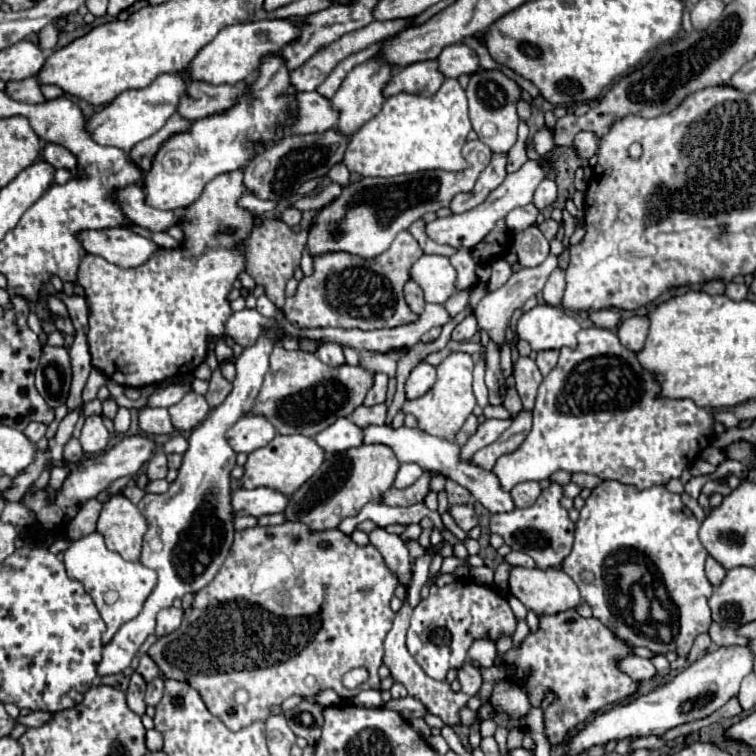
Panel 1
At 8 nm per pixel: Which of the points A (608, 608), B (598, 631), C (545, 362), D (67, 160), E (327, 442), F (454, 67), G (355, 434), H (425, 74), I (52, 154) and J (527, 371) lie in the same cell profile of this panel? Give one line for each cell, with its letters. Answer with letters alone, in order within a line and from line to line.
A
B
C
D I
E G
F
H
J

